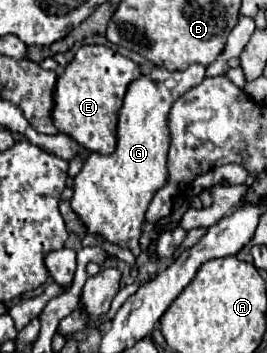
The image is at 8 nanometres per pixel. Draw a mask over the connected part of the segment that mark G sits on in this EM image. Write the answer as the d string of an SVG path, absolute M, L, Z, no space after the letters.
M193 64L187 70L181 72L169 72L163 66L153 66L149 74L139 76L133 80L125 92L123 106L119 110L117 118L117 148L109 156L101 154L89 154L87 160L83 162L81 172L75 176L75 186L73 186L73 198L71 198L71 208L79 214L81 222L87 226L89 234L101 234L113 244L119 244L123 248L133 250L135 257L141 254L139 250L139 236L145 220L145 210L151 204L151 198L155 192L167 182L167 150L169 150L169 126L167 126L167 114L173 106L173 102L183 96L187 90L193 86L201 84L205 78L205 66Z

